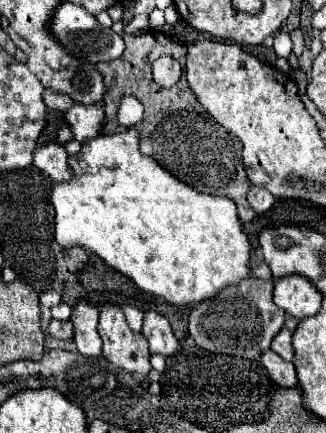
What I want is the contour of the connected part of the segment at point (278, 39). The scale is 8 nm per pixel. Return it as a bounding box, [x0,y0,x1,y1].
[273,31,292,58]

